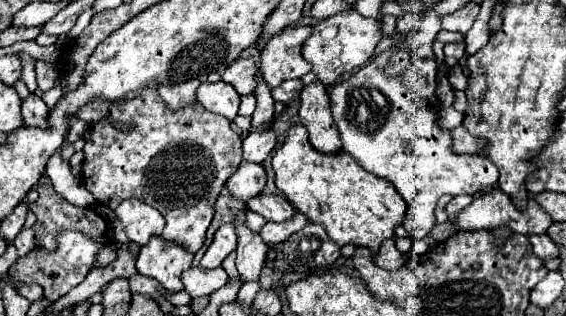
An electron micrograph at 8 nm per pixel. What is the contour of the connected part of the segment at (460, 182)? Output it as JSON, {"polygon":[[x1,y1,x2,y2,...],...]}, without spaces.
{"polygon":[[390,50,378,54,348,80,330,86,328,96,344,150,352,154,364,170,394,184,406,200,404,228,412,240,422,240,436,224,434,208,440,196,490,190,498,182,498,170,478,154,456,156,452,152,452,136,436,126,436,70,410,70,406,78,388,78,384,66,390,54]]}

